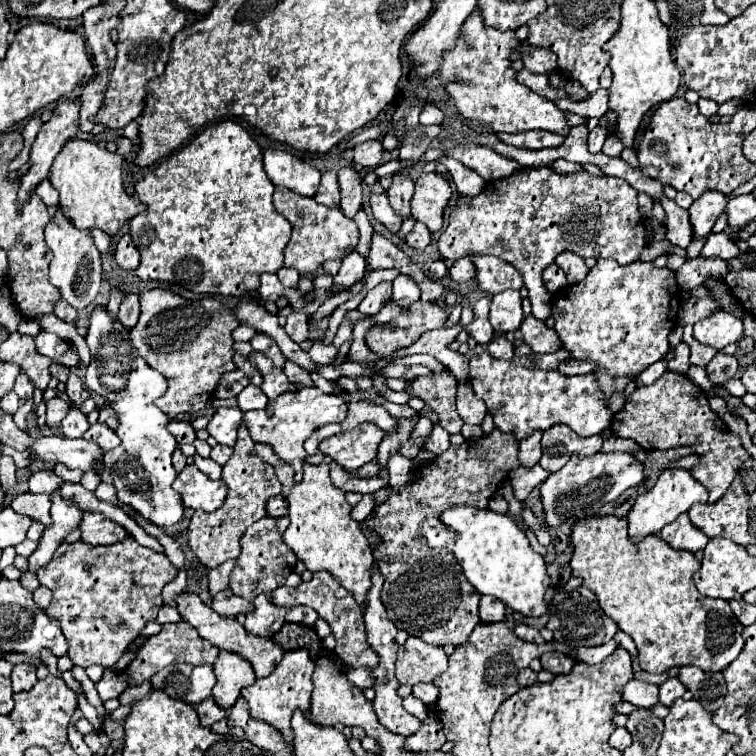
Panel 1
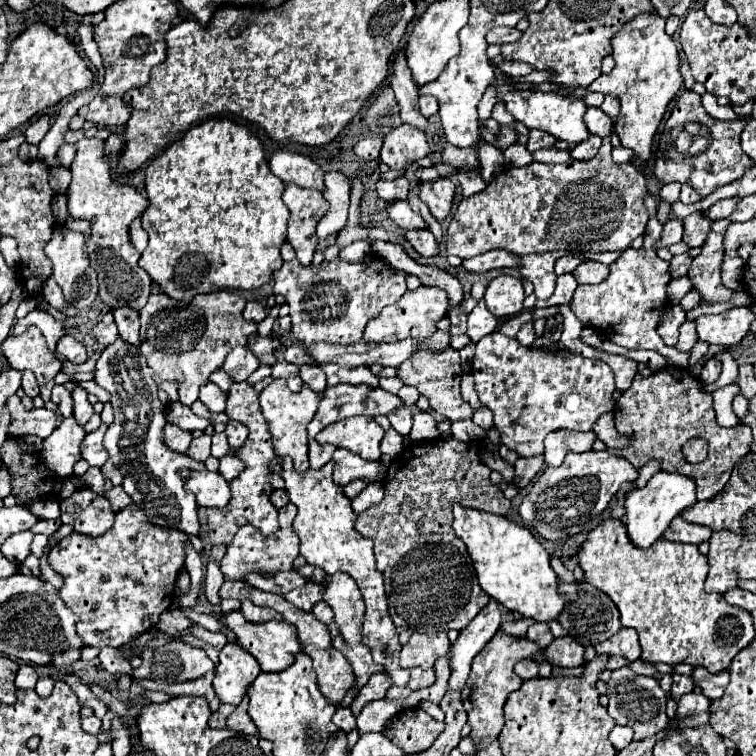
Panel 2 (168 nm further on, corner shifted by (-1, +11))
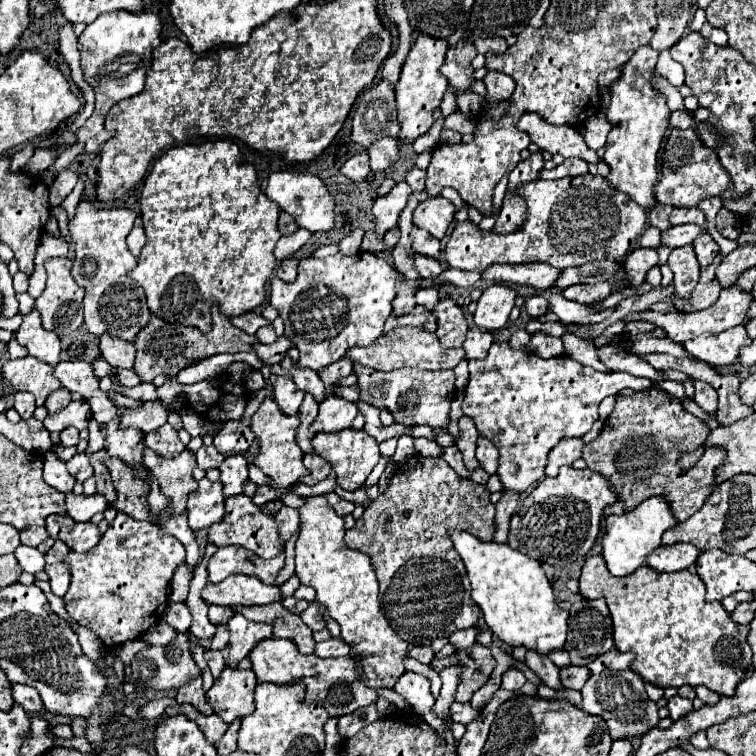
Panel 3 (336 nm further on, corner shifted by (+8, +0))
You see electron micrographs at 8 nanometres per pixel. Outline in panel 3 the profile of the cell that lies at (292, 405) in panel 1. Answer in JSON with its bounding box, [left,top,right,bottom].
[250,398,306,488]

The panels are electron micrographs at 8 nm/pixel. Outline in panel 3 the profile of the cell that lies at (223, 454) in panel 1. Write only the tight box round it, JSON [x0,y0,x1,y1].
[196,446,226,470]

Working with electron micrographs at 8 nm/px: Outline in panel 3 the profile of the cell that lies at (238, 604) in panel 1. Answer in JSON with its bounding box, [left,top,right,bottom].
[234,602,316,654]

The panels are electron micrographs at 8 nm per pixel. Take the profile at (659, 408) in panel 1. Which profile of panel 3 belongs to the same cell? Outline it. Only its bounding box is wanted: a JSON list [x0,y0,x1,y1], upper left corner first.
[582,386,726,522]

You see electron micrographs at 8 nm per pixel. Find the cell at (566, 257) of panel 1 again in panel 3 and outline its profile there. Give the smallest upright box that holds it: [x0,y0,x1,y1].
[562,282,612,304]

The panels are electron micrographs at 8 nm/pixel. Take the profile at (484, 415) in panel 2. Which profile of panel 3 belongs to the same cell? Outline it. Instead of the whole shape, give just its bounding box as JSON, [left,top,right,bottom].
[476,438,498,474]

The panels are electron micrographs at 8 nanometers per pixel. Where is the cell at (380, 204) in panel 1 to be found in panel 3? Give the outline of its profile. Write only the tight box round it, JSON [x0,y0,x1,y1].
[412,228,442,260]

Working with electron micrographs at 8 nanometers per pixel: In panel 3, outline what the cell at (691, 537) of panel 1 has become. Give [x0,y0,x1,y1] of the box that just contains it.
[646,544,700,572]

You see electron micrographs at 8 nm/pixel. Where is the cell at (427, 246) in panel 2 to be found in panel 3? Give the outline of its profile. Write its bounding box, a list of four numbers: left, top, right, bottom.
[412,254,444,280]

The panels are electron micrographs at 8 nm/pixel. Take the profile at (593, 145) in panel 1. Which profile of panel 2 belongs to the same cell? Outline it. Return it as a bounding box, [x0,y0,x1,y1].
[571,135,601,159]

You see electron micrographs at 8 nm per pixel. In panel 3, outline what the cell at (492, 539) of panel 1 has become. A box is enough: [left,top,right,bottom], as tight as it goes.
[450,532,568,654]

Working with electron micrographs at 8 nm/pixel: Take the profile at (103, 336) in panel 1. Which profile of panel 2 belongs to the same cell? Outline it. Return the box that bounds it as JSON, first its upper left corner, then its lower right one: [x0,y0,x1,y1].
[93,335,205,535]

